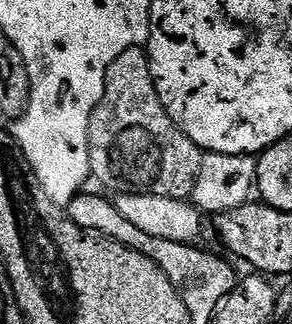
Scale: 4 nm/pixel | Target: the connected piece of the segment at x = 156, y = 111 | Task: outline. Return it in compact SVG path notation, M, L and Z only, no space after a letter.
M131 47L126 49L126 53L122 53L122 57L114 57L114 61L106 73L106 85L102 93L102 101L98 101L98 105L88 122L88 152L90 153L90 169L92 170L91 178L97 179L102 186L109 187L112 193L116 195L153 195L154 197L170 197L171 199L182 200L187 200L191 196L194 185L198 181L198 173L202 169L205 152L201 151L200 146L194 141L190 141L190 137L186 137L186 133L182 133L182 129L178 129L176 122L166 113L166 109L156 92L154 77L148 64L148 53L144 47Z

